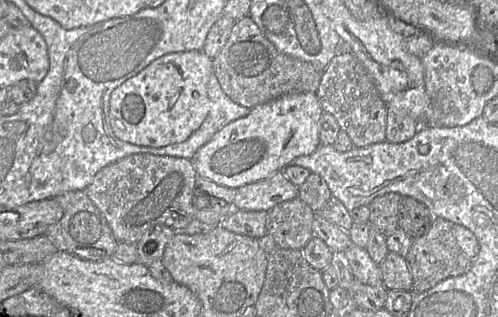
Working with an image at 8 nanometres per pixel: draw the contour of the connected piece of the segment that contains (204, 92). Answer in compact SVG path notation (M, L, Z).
M202 50L164 55L114 89L109 118L115 136L138 146L164 147L184 142L196 131L210 109L208 83L213 61Z

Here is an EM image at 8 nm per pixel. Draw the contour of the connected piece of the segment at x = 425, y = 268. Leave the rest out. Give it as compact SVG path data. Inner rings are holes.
M434 218L425 234L412 239L406 261L412 274L413 295L429 290L444 279L464 274L471 268L473 259L468 258L458 246L454 225L457 224L444 218Z

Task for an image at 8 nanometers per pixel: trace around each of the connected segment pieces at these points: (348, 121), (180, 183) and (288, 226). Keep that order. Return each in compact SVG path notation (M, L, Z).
M353 53L333 57L323 71L316 95L323 111L335 117L340 129L349 135L354 147L386 141L387 106L369 73Z
M152 154L125 157L100 170L85 190L105 216L119 243L134 243L152 227L163 224L183 231L194 217L194 186L198 173L193 160Z
M298 196L275 205L267 212L267 234L278 248L302 250L313 237L316 212Z

